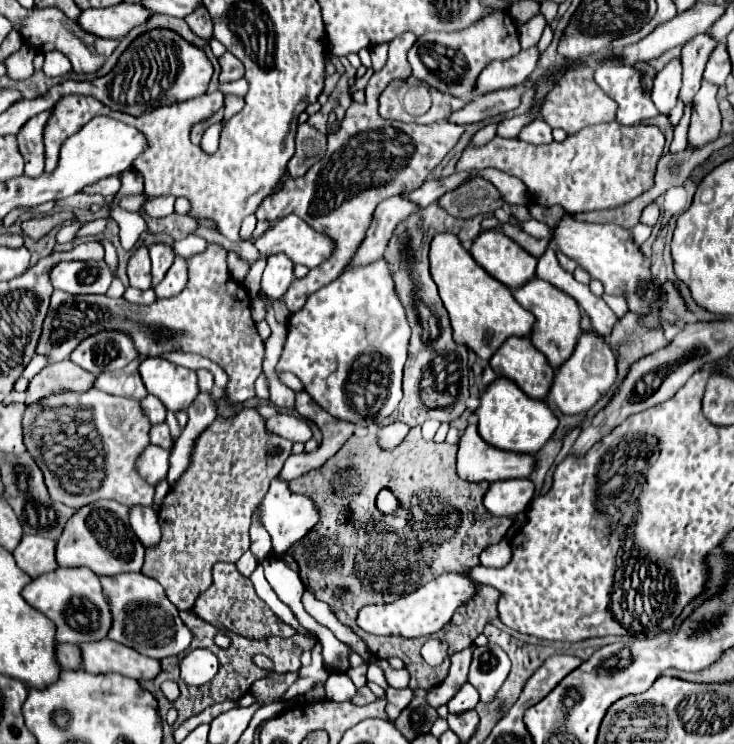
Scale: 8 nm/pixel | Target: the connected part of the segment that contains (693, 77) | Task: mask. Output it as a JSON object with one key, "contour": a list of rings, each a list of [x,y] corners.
{"contour":[[[698,34],[694,36],[690,42],[684,44],[682,48],[682,90],[680,90],[680,98],[684,100],[684,104],[692,102],[694,94],[700,90],[700,82],[702,82],[702,72],[704,66],[712,54],[712,50],[718,46],[718,42],[708,34]]]}

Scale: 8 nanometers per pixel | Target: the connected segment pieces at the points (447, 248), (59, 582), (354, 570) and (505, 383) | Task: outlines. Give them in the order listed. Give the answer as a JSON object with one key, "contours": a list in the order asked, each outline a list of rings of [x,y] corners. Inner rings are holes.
{"contours":[[[[450,232],[434,236],[430,244],[430,272],[450,314],[454,340],[472,348],[484,362],[494,356],[494,352],[506,342],[506,338],[528,336],[532,332],[534,314],[522,310],[522,306],[512,296],[512,290],[492,278],[462,246],[458,236]]],[[[56,568],[48,574],[34,578],[24,590],[24,600],[46,614],[56,624],[56,640],[64,644],[98,642],[108,636],[112,628],[112,610],[104,594],[100,578],[86,568]]],[[[420,426],[410,428],[408,436],[394,450],[382,448],[374,434],[364,438],[352,436],[320,468],[288,484],[294,494],[308,496],[320,514],[320,522],[312,532],[288,550],[300,566],[304,588],[318,600],[326,600],[336,618],[350,626],[374,656],[398,656],[404,660],[410,672],[410,688],[414,690],[438,686],[448,676],[450,660],[446,658],[440,666],[428,666],[420,656],[420,648],[428,638],[408,640],[366,634],[356,626],[354,618],[364,604],[394,602],[444,572],[478,566],[480,552],[500,542],[512,526],[512,518],[496,518],[482,506],[488,482],[466,482],[458,476],[456,454],[458,448],[448,442],[426,442]],[[382,488],[392,490],[400,502],[392,514],[382,514],[376,506],[376,496]],[[336,586],[346,586],[348,594],[336,600],[332,596]]],[[[496,378],[484,390],[484,394],[480,396],[480,406],[476,408],[476,416],[478,432],[490,446],[526,454],[536,454],[558,426],[558,420],[546,406],[546,402],[528,398],[510,378]]]]}

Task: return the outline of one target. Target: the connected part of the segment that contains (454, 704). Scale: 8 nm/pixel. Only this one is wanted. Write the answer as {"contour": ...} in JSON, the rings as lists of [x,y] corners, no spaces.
{"contour":[[[464,684],[456,696],[448,702],[448,712],[450,714],[462,714],[462,712],[468,712],[472,708],[476,708],[478,704],[478,692],[474,690],[474,686],[470,684]]]}

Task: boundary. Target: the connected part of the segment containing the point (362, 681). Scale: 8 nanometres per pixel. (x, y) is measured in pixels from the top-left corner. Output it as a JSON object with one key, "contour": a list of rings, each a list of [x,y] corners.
{"contour":[[[364,660],[364,664],[362,666],[356,668],[350,668],[346,671],[346,674],[351,678],[356,688],[361,688],[367,684],[367,669],[370,662],[366,662]]]}

